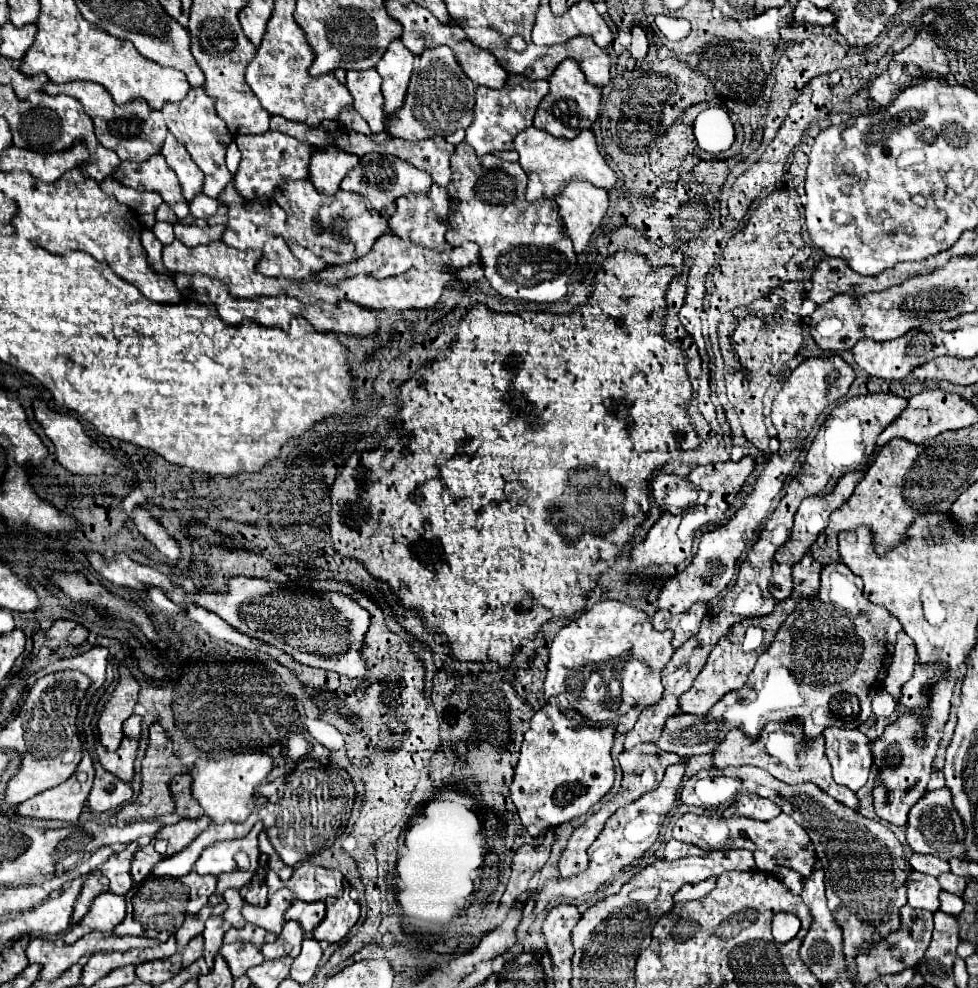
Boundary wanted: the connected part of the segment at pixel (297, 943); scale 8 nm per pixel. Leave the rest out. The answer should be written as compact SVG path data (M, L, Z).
M285 922L285 928L277 936L277 940L273 944L261 946L261 954L267 960L275 960L275 958L283 958L283 956L297 958L299 950L301 950L301 942L303 942L301 926L297 922Z

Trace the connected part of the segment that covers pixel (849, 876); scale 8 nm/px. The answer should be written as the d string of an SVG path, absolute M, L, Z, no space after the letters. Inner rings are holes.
M755 766L725 768L723 774L739 778L743 782L741 790L775 802L781 812L789 814L807 830L825 872L829 908L843 926L843 950L849 958L853 958L861 948L867 948L865 928L879 934L899 928L899 908L907 904L905 886L911 866L903 856L901 842L889 828L847 806L839 806L839 802L811 782L785 784ZM865 916L877 916L877 922L871 922Z

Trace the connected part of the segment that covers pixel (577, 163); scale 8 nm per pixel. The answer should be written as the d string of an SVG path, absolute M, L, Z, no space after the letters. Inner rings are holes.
M527 128L523 134L517 134L515 138L515 150L519 152L519 164L523 166L529 182L527 182L527 200L541 200L541 198L557 198L569 180L589 180L595 186L603 186L611 190L617 182L615 172L609 168L605 156L599 152L597 138L593 130L583 130L577 138L555 138L547 132L541 132L537 128Z

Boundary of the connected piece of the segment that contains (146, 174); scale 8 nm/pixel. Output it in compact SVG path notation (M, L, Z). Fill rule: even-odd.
M155 154L155 158L145 162L121 162L115 168L113 178L133 190L159 192L179 220L189 216L189 202L183 198L179 180L161 154Z

